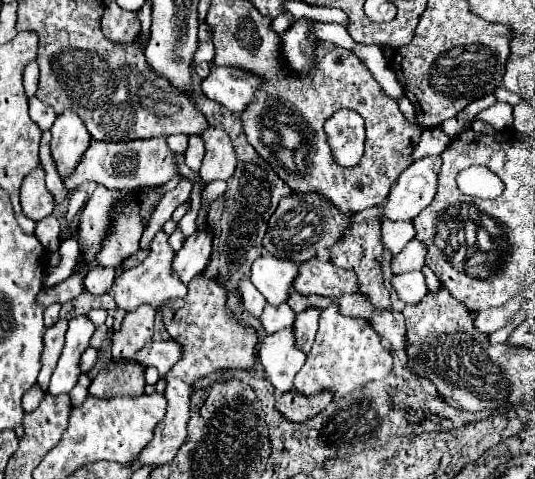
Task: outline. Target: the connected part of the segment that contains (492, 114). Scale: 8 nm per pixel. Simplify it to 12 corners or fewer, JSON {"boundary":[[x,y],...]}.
{"boundary":[[493,104],[477,114],[495,130],[513,124],[511,104]]}

